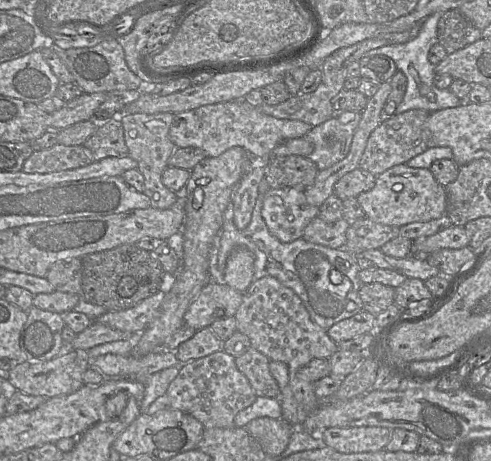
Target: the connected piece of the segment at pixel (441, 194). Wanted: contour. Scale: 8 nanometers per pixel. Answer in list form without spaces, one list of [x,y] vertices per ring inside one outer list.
[[[407,164],[393,166],[376,177],[375,186],[367,192],[359,194],[357,197],[359,204],[362,206],[366,217],[373,222],[387,225],[402,227],[414,222],[428,222],[438,219],[446,214],[447,195],[445,187],[436,181],[430,169],[413,168]]]

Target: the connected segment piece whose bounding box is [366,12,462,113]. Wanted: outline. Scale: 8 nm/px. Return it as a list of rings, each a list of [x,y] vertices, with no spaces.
[[[436,12],[422,22],[422,27],[417,36],[407,43],[390,44],[377,49],[370,50],[366,54],[383,54],[393,59],[398,70],[401,70],[407,77],[407,88],[403,101],[397,107],[396,113],[402,113],[412,109],[422,109],[429,113],[435,111],[455,108],[462,105],[462,101],[455,96],[450,89],[439,89],[434,84],[436,65],[429,61],[430,48],[438,42],[437,26],[443,12]]]

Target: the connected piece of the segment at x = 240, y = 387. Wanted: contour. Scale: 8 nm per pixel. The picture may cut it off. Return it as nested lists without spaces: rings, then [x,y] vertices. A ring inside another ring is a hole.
[[[224,350],[182,364],[166,394],[171,408],[193,416],[205,428],[233,427],[236,414],[257,398],[248,379],[238,370],[235,357]]]

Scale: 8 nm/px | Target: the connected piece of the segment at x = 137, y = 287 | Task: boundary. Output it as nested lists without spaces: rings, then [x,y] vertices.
[[[123,244],[118,247],[86,255],[82,259],[82,291],[85,301],[118,311],[131,308],[160,290],[164,270],[153,251]]]

